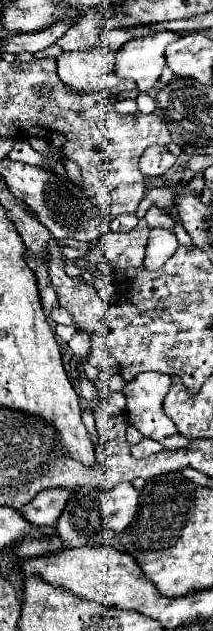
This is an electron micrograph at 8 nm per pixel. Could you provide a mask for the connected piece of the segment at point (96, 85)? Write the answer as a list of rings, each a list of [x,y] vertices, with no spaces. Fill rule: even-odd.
[[[112,29],[102,32],[102,41],[104,45],[96,47],[94,51],[80,51],[80,53],[62,53],[58,61],[58,77],[64,85],[68,85],[72,91],[78,93],[98,93],[104,89],[122,89],[124,81],[116,77],[114,71],[114,53],[120,49],[126,41],[132,39],[132,33],[128,29]]]

